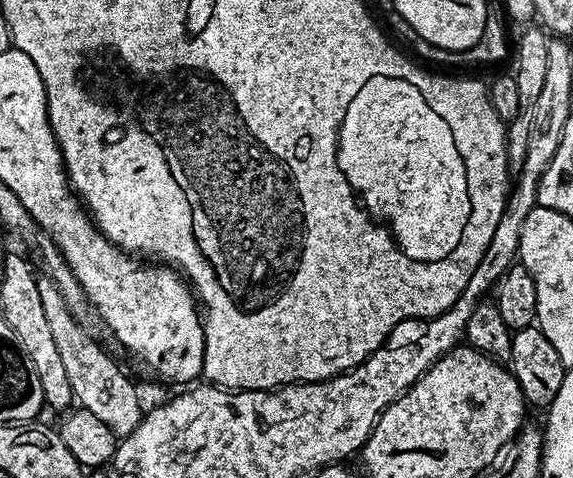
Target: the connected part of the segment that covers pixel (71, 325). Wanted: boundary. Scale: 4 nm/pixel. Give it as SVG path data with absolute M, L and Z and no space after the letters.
M39 278L41 305L45 311L49 329L53 340L57 344L57 352L68 375L69 386L73 388L75 402L98 419L105 422L118 438L132 434L143 415L141 400L132 380L123 372L122 368L87 335L84 323L73 316L73 312L65 304L61 292L50 278Z

